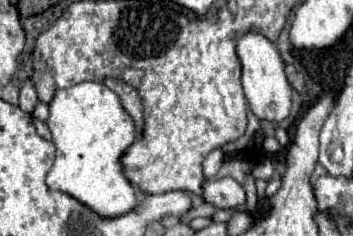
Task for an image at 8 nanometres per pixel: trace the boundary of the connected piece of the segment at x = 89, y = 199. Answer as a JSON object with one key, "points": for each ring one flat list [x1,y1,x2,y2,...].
{"points":[[96,81,82,82,72,85,68,89,56,91,56,95,50,103,48,127,52,131,52,141,56,145,54,167,50,169,50,173,46,177,48,189,68,193,70,197,78,199,82,205,88,205,88,209,92,209,94,213,98,213,104,219,120,217,136,207,134,187,124,177,122,165,120,165,120,155,136,139,136,127,134,127,132,117,128,117,128,113,124,111,124,107,114,91,110,91,106,85]]}

